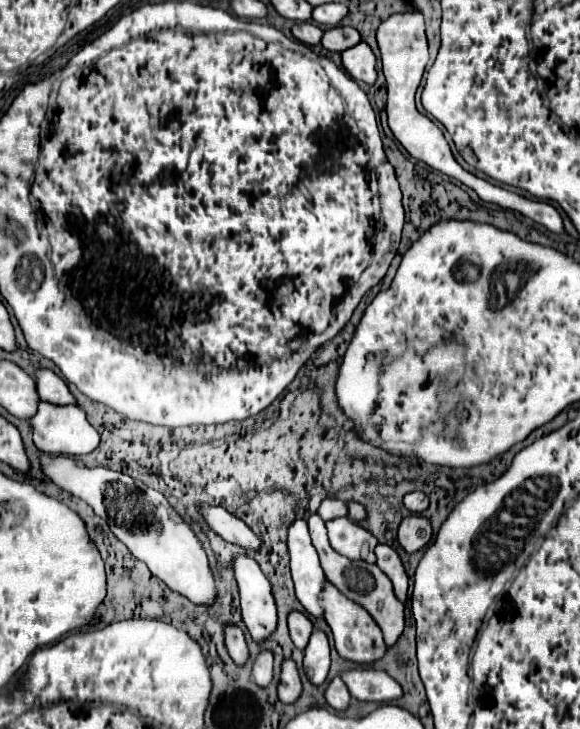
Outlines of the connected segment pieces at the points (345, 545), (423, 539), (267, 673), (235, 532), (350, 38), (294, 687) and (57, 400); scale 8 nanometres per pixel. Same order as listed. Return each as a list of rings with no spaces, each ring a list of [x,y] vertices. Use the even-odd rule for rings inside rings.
[[[333,518],[327,522],[327,530],[329,542],[339,554],[351,560],[375,562],[373,550],[377,546],[377,538],[369,530],[365,530],[351,518]]]
[[[413,514],[413,516],[403,518],[401,526],[399,526],[399,534],[397,534],[399,544],[409,554],[423,548],[431,540],[431,536],[433,536],[431,522],[429,522],[429,518],[421,516],[421,514]]]
[[[261,650],[261,654],[253,662],[253,678],[259,686],[269,686],[273,680],[273,654],[269,650]]]
[[[219,506],[203,508],[201,512],[203,512],[209,528],[215,530],[221,538],[241,546],[247,552],[259,552],[259,548],[261,548],[259,536],[241,518],[229,514],[225,508],[219,508]]]
[[[351,26],[329,28],[329,30],[325,30],[323,40],[321,40],[323,48],[329,52],[343,52],[343,50],[347,50],[359,42],[361,42],[361,34]]]
[[[283,660],[281,684],[279,684],[279,700],[285,702],[285,704],[293,704],[293,702],[299,700],[301,692],[303,692],[303,686],[301,686],[295,662],[293,660]]]
[[[37,370],[35,372],[35,382],[37,382],[37,392],[43,402],[55,404],[55,406],[67,406],[75,404],[75,396],[67,388],[65,380],[53,374],[51,370]]]

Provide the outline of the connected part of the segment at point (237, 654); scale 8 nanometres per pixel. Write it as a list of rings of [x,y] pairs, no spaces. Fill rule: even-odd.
[[[227,624],[223,630],[225,630],[225,646],[229,650],[229,656],[233,658],[237,666],[243,666],[249,660],[249,650],[247,650],[247,642],[241,628]]]

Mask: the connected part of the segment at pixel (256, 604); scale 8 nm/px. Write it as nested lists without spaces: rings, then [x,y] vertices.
[[[239,554],[233,560],[233,570],[241,594],[243,622],[253,642],[261,644],[269,640],[277,628],[277,606],[271,584],[261,572],[259,564],[247,554]]]

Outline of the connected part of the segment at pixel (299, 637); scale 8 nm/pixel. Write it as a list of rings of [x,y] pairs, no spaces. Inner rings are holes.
[[[291,612],[289,614],[289,632],[291,632],[291,640],[299,650],[305,650],[309,636],[313,632],[313,622],[301,614],[301,612]]]

